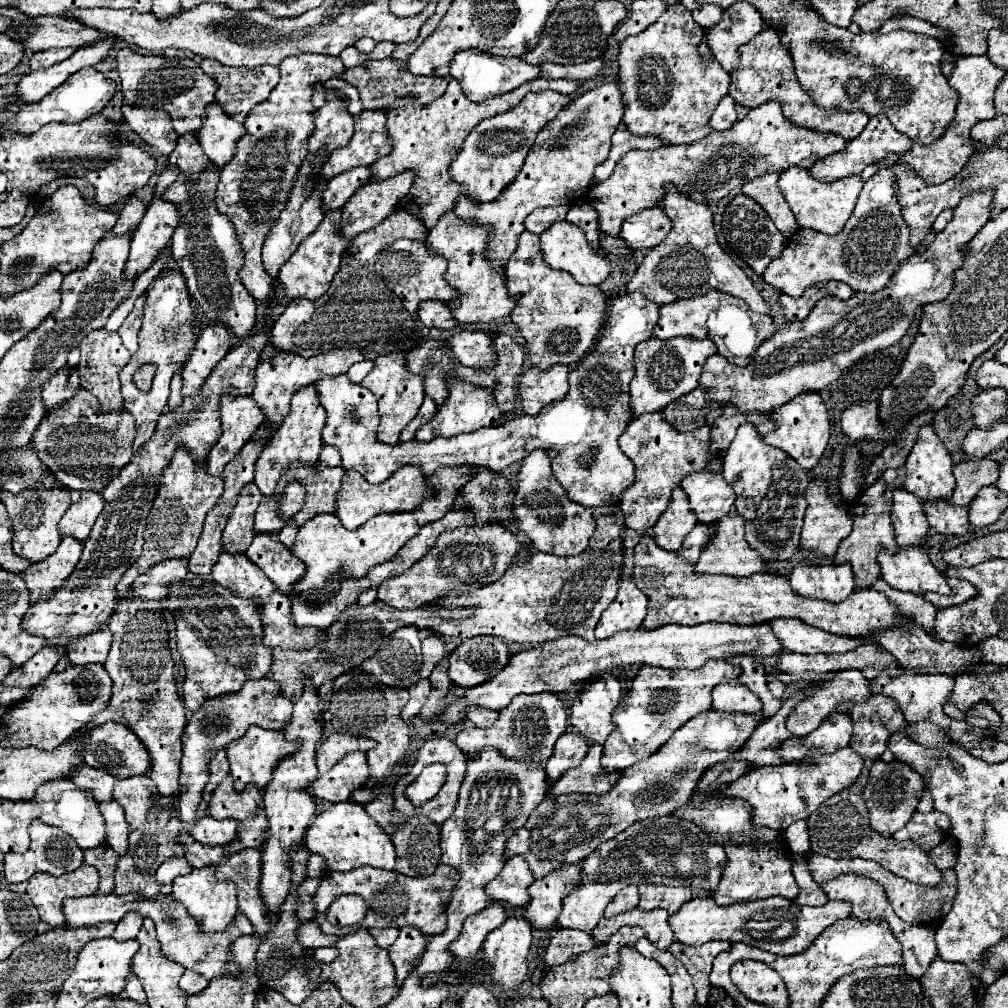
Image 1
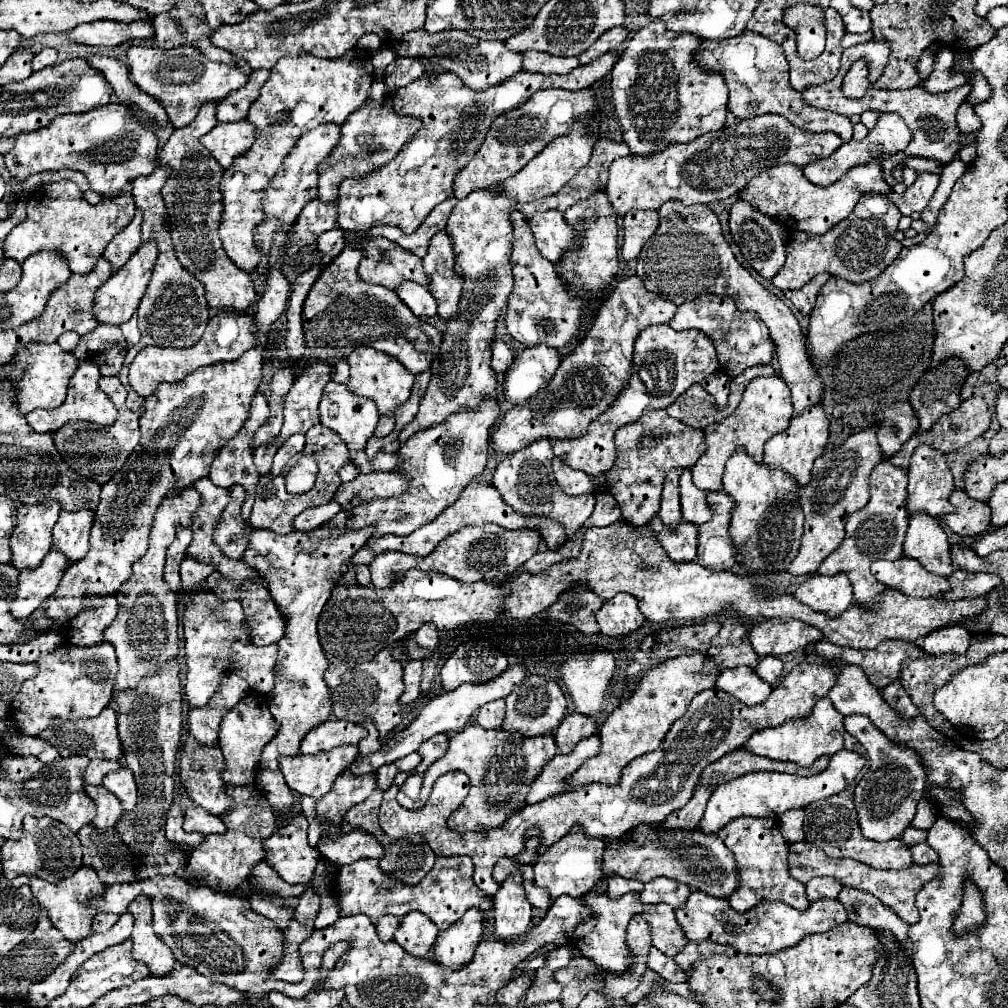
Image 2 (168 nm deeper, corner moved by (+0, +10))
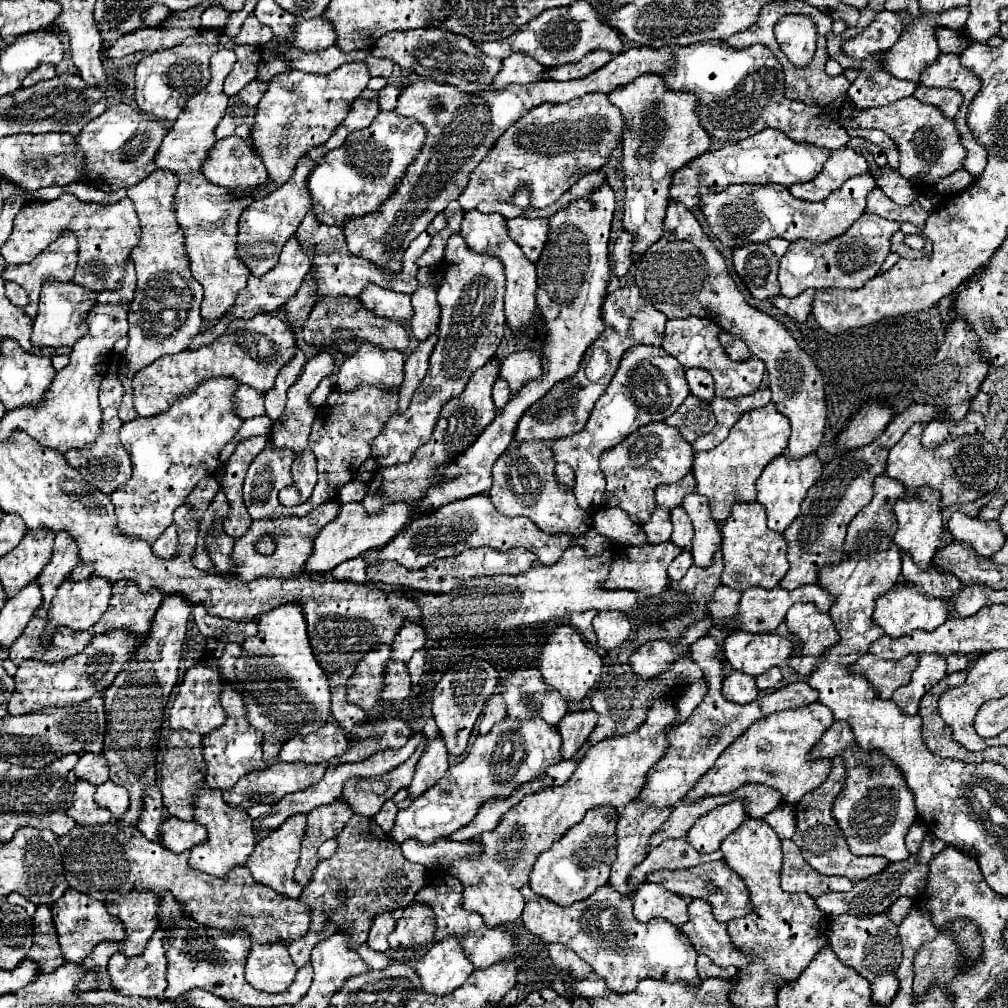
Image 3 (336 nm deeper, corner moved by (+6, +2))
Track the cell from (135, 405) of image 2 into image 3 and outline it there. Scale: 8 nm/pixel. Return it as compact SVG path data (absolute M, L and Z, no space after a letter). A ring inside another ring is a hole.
M157 169L139 185L127 189L141 221L141 243L133 249L131 259L137 271L137 293L129 305L129 345L121 357L119 379L125 387L125 397L119 409L121 421L137 417L133 405L133 375L141 363L153 363L165 355L185 349L191 339L201 331L199 307L203 301L203 287L189 271L189 255L185 253L185 239L177 227L173 201L177 193L177 175L167 169Z

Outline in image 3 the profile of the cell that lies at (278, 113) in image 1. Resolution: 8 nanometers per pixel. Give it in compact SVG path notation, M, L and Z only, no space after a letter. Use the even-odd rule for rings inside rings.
M363 61L345 63L333 73L317 75L305 71L289 71L273 77L269 89L257 105L253 141L257 153L275 185L283 185L297 165L297 161L313 147L323 145L335 127L345 119L353 97L357 97L369 83L371 75Z

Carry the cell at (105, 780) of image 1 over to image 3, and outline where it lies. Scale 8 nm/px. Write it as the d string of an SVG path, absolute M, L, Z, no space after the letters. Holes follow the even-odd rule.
M85 753L81 755L77 767L77 777L89 781L91 785L101 785L109 779L109 771L107 771L107 761L103 755L95 755L95 753Z

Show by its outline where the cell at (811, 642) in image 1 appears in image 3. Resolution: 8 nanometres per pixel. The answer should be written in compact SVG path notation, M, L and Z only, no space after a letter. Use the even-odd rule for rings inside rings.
M731 631L725 641L725 659L731 669L761 675L771 667L781 667L793 655L793 643L787 637L777 633L747 633L747 631Z

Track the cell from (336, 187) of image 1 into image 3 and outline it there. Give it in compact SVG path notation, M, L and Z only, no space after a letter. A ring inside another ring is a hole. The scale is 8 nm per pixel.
M291 237L291 239L285 243L285 247L283 247L279 265L277 265L273 271L269 271L267 275L263 275L263 277L249 277L247 287L241 289L241 293L237 295L237 301L233 303L233 309L229 309L229 313L212 328L195 336L193 343L189 343L187 349L191 351L191 349L199 349L201 345L213 343L213 341L225 332L227 326L233 319L251 319L251 317L261 315L261 313L273 313L273 311L281 309L283 305L287 305L287 301L297 295L297 289L299 289L303 277L305 277L307 271L311 269L311 259L313 259L313 251L311 251L311 249L301 249L301 247L297 245L295 237Z

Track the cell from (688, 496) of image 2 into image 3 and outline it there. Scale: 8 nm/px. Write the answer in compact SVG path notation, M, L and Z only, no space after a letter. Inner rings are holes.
M675 507L671 511L671 523L673 523L673 535L671 535L671 541L681 547L681 549L687 549L691 545L691 539L693 539L693 525L687 517L687 513L681 509L681 507Z

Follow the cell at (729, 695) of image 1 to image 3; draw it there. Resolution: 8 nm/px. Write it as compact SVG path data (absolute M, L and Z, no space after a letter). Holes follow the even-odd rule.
M733 671L723 679L723 695L735 703L751 703L759 697L755 677Z

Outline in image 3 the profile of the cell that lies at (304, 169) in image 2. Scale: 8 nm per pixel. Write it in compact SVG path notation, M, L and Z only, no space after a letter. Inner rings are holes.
M301 157L293 177L285 185L281 185L271 195L263 197L259 201L253 201L253 205L241 213L239 233L237 233L237 255L241 257L241 261L249 267L249 271L253 275L261 277L277 265L285 241L297 231L305 213L311 209L311 195L307 189L307 179L309 179L309 173L313 171L313 167L315 167L315 163L311 159Z

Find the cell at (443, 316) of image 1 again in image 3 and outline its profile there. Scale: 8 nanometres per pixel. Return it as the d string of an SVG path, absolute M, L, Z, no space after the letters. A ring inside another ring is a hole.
M369 285L365 291L361 291L359 301L365 309L373 311L379 317L387 319L411 319L411 299L405 293L397 293L393 289L385 289L379 285Z

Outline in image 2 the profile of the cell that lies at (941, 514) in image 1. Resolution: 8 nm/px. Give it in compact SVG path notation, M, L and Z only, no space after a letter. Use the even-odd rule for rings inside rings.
M954 490L950 502L955 504L957 511L947 517L939 517L941 525L951 529L957 535L977 535L991 527L991 509L987 503L971 499L964 491Z

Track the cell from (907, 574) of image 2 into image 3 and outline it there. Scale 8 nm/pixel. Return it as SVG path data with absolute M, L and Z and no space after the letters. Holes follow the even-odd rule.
M911 583L891 587L883 597L877 599L875 613L873 613L873 623L879 625L889 637L903 637L903 635L909 635L915 629L933 631L945 621L947 621L945 601L919 593Z

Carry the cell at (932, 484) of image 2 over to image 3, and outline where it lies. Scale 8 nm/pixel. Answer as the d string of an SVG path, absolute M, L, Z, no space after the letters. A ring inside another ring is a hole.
M923 487L919 495L911 495L907 493L907 499L897 501L895 503L895 517L897 517L897 533L893 537L893 541L897 543L897 547L911 555L911 559L915 561L915 565L919 565L919 569L929 569L931 567L931 559L941 543L941 533L943 533L943 517L941 517L941 509L937 507L937 491Z

